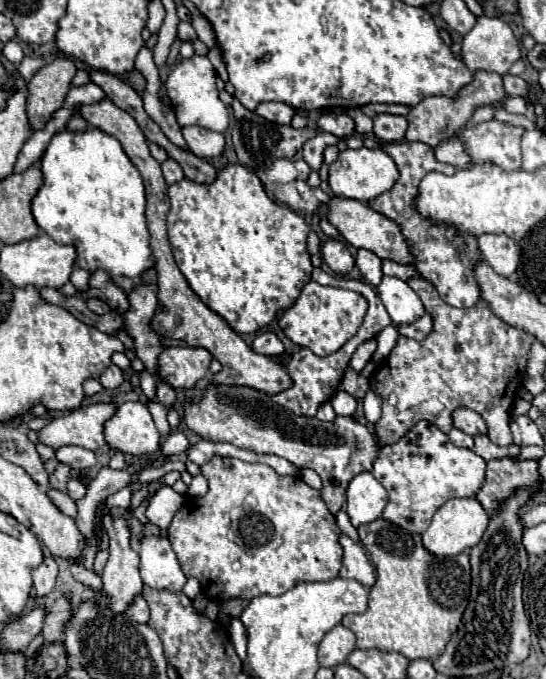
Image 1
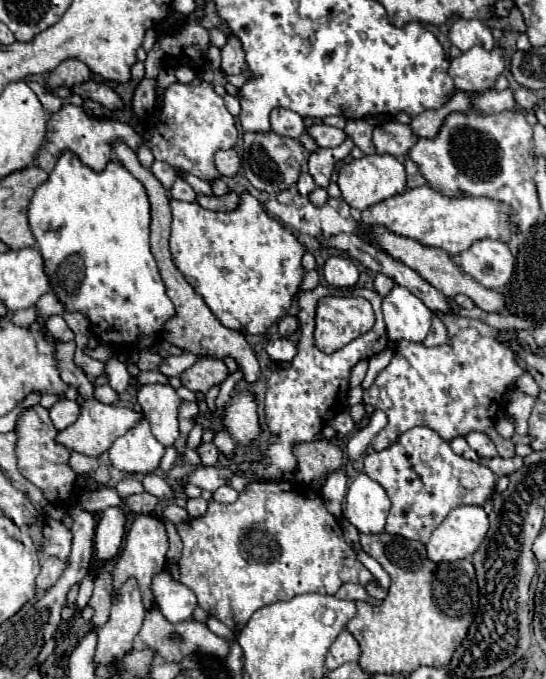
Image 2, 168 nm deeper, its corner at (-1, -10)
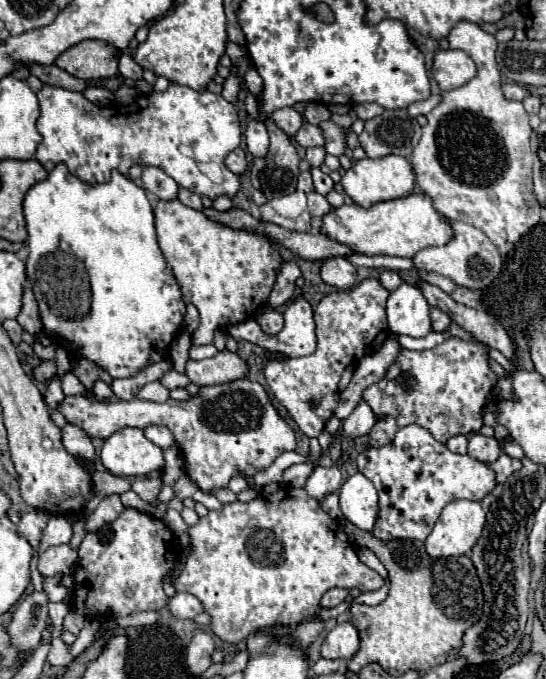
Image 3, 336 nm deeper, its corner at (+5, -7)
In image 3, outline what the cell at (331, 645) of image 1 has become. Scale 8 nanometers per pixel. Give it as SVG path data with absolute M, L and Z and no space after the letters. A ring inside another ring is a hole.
M342 622L336 628L332 628L322 644L322 656L328 660L342 658L350 660L360 648L360 636L352 622Z

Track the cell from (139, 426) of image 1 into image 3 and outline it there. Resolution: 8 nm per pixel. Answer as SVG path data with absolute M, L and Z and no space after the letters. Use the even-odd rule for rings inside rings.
M124 428L112 434L100 452L102 464L116 476L146 476L164 466L162 450L142 430Z

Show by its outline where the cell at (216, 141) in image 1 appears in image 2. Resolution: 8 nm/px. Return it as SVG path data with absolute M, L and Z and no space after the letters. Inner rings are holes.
M220 149L214 153L214 163L220 171L220 175L234 175L240 169L240 161L234 149Z

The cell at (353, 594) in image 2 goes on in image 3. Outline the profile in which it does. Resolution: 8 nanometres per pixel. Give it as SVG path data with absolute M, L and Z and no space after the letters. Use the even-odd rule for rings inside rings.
M332 588L332 590L328 590L328 592L322 596L320 606L322 606L322 608L334 608L334 606L342 604L346 598L348 598L348 590L344 590L344 588Z

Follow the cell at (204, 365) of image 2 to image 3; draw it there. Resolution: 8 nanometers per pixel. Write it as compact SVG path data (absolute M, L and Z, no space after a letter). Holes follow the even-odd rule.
M222 350L212 358L188 360L186 374L190 382L198 386L212 386L244 378L248 374L248 364L236 352Z

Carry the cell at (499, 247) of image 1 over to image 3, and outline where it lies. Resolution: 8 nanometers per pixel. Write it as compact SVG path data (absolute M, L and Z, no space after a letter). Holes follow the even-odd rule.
M446 218L446 222L452 226L452 232L454 232L450 242L444 246L428 246L428 248L420 250L412 258L414 268L424 270L424 272L434 272L438 276L446 276L452 282L456 282L458 286L466 286L470 290L482 290L482 288L490 286L502 268L502 256L496 250L496 246L490 242L488 236L484 236L482 230L478 230L470 224L450 220L450 218Z

